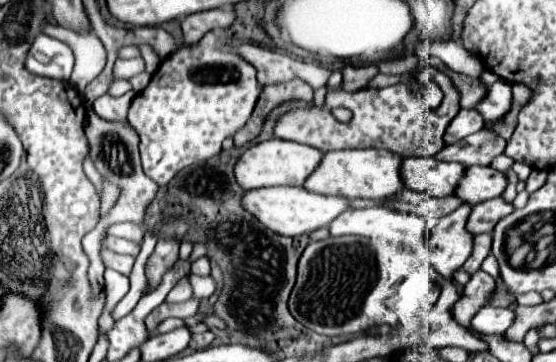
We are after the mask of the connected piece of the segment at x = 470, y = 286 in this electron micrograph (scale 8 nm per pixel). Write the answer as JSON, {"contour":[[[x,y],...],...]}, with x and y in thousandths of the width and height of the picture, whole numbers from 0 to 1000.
{"contour":[[[871,746],[853,751],[845,779],[835,790],[831,829],[824,829],[813,851],[817,878],[845,912],[845,884],[878,834],[878,823],[885,818],[885,801],[888,801],[888,768]]]}

